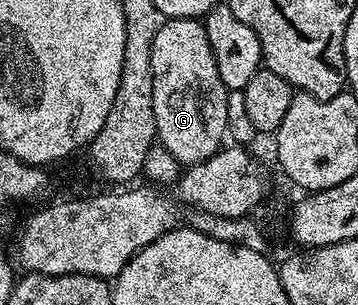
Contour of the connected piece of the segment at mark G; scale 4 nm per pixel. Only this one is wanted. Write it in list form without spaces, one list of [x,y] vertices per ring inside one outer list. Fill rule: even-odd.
[[[164,19],[160,24],[158,33],[154,37],[154,45],[150,49],[150,66],[154,69],[154,121],[156,122],[156,137],[159,146],[165,147],[176,161],[189,167],[202,160],[208,160],[217,151],[225,146],[224,134],[228,131],[228,86],[218,77],[218,65],[214,61],[214,53],[210,49],[210,37],[206,37],[206,29],[200,19]]]

